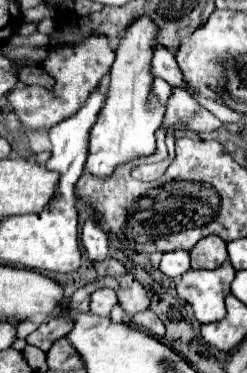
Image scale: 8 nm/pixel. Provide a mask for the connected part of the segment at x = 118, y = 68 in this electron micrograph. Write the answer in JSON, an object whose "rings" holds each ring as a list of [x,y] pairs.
{"rings":[[[139,18],[121,36],[117,58],[111,68],[111,86],[107,104],[99,114],[95,128],[91,130],[89,156],[85,164],[85,170],[97,178],[107,178],[117,164],[149,156],[155,152],[155,132],[161,126],[165,108],[159,108],[159,112],[147,112],[147,108],[143,108],[143,100],[147,100],[147,88],[151,88],[153,80],[149,70],[155,40],[157,40],[157,28],[155,22],[149,18]]]}

